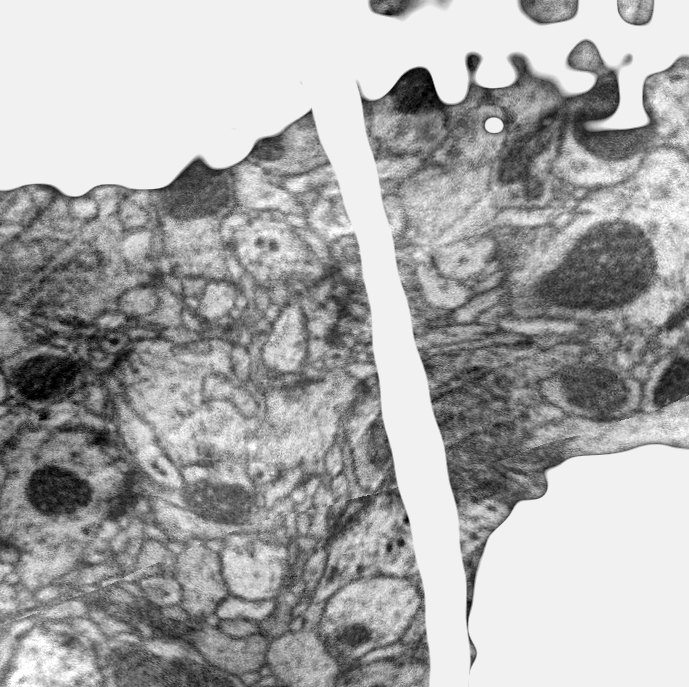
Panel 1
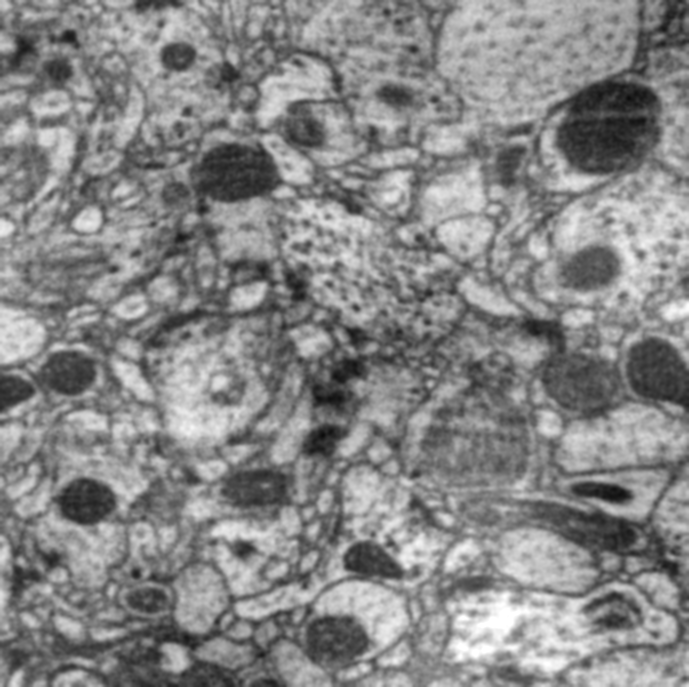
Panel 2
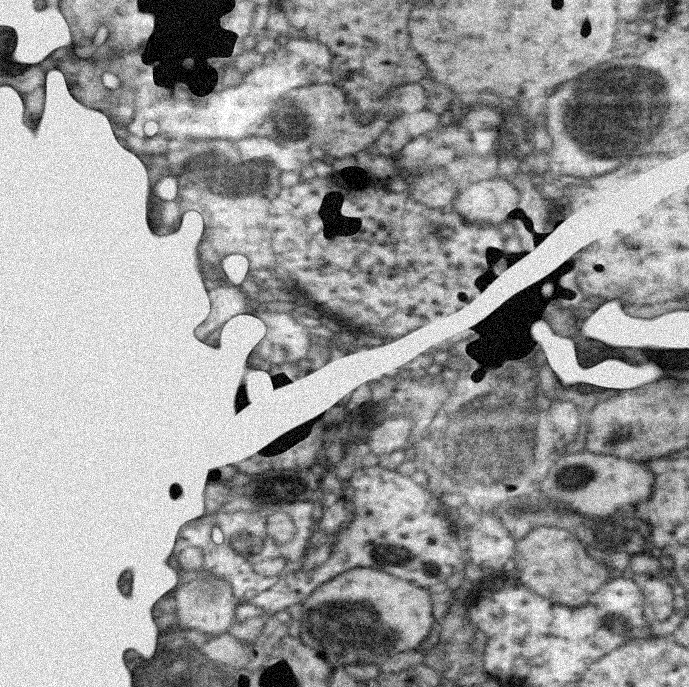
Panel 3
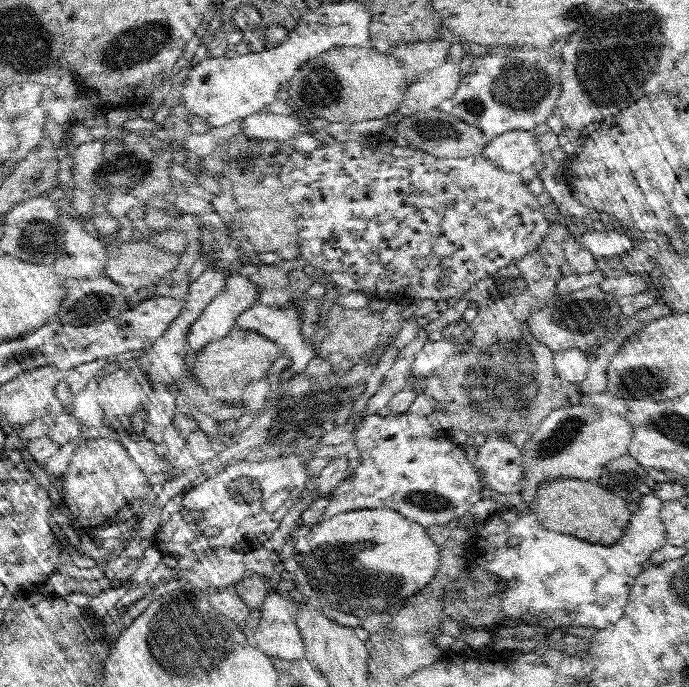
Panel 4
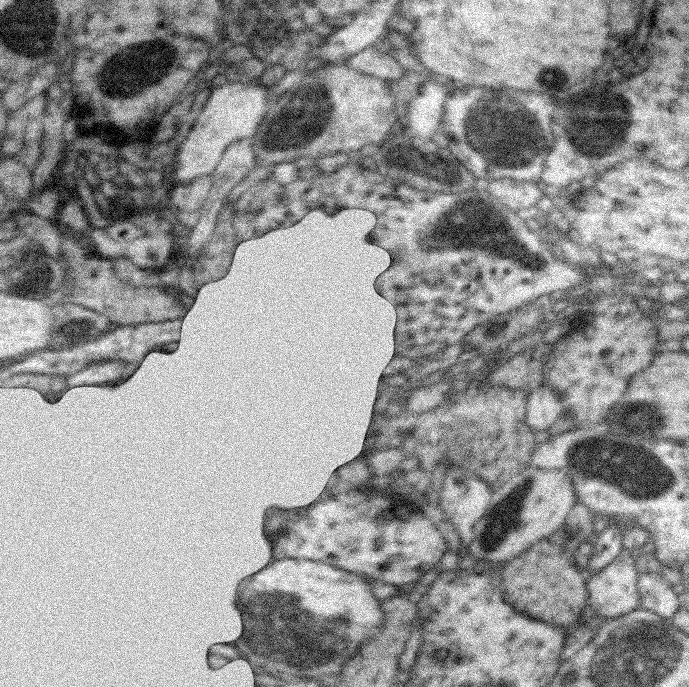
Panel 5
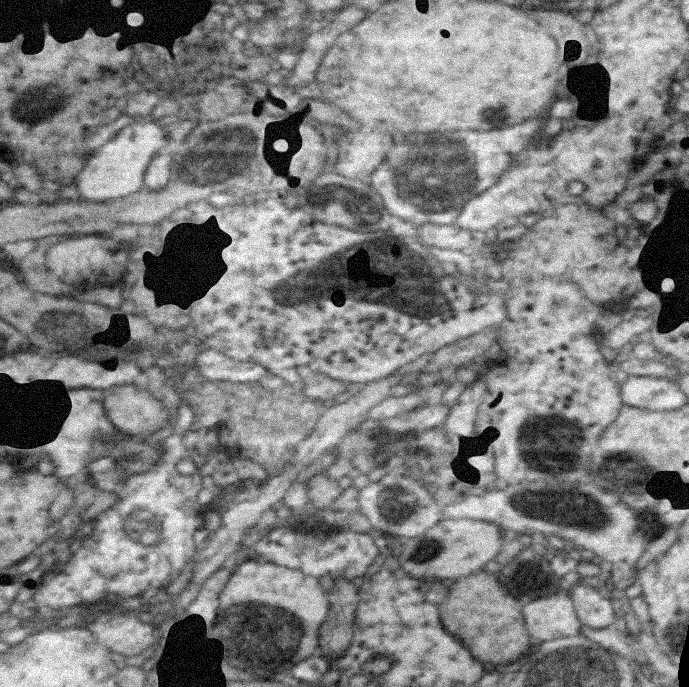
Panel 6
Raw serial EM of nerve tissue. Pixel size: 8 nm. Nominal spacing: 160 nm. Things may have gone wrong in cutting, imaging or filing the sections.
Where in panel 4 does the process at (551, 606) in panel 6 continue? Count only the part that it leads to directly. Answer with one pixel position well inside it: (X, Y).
(680, 525)

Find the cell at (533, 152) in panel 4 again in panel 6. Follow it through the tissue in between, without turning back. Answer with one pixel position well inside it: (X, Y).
(452, 237)

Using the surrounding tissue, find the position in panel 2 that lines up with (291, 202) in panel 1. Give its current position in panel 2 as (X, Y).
(336, 190)

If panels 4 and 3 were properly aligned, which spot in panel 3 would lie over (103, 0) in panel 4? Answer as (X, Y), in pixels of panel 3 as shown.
(82, 6)

